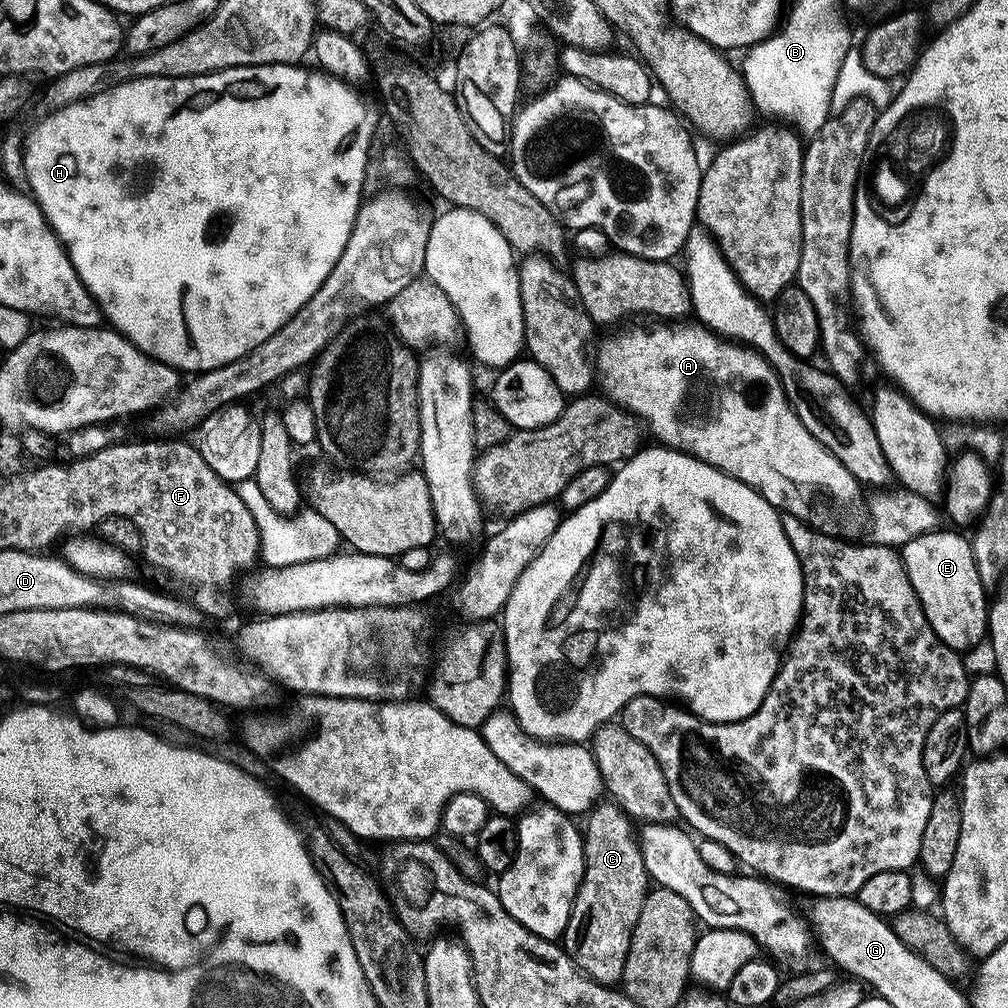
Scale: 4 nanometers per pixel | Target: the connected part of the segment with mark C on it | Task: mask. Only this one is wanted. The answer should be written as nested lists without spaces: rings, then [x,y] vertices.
[[[600,802],[595,805],[587,813],[586,819],[588,821],[582,824],[582,839],[584,842],[584,876],[580,880],[580,888],[576,891],[576,901],[572,907],[572,913],[570,914],[570,922],[568,923],[568,931],[566,933],[566,940],[569,940],[569,944],[566,944],[566,951],[573,960],[576,961],[576,967],[580,969],[584,975],[590,979],[595,980],[597,984],[603,984],[605,986],[616,986],[621,983],[623,978],[623,966],[624,960],[627,958],[629,940],[632,936],[632,931],[635,928],[635,923],[638,922],[638,916],[640,907],[643,906],[643,900],[648,896],[650,891],[650,877],[646,866],[644,865],[644,859],[640,853],[640,845],[637,837],[634,835],[634,828],[632,832],[633,821],[624,809],[617,806],[615,803],[604,804]]]

